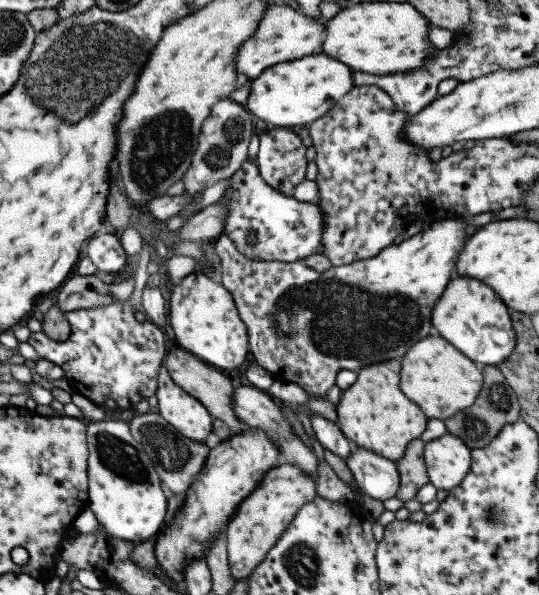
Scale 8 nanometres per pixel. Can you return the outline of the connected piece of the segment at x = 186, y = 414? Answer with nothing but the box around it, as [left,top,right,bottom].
[154,369,212,442]

